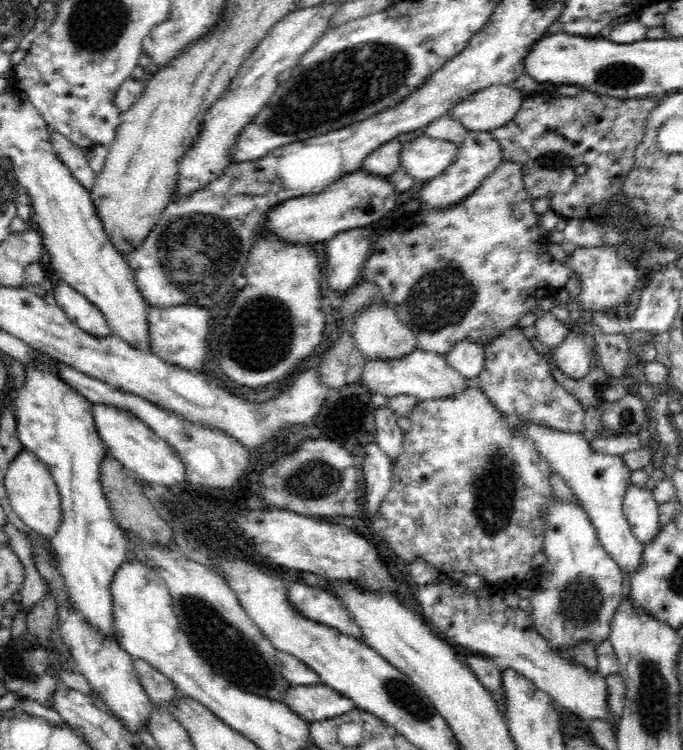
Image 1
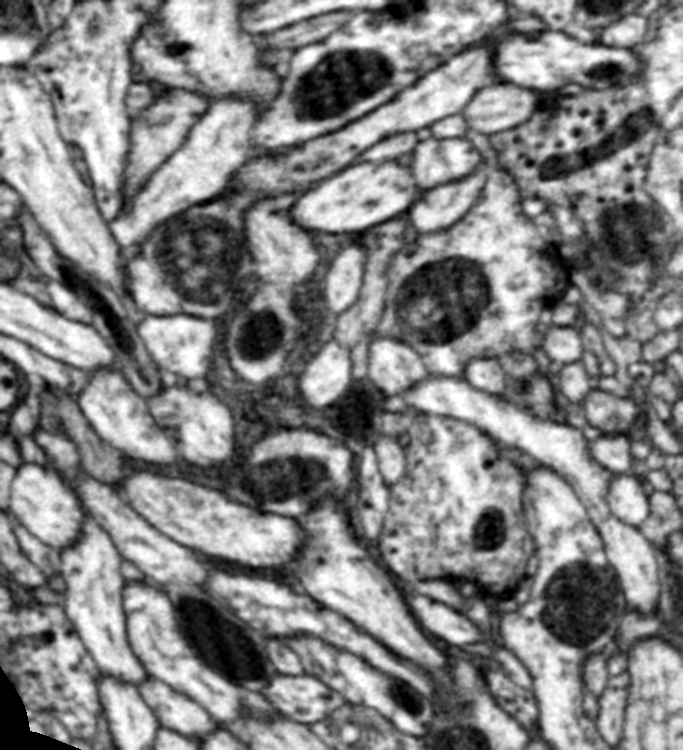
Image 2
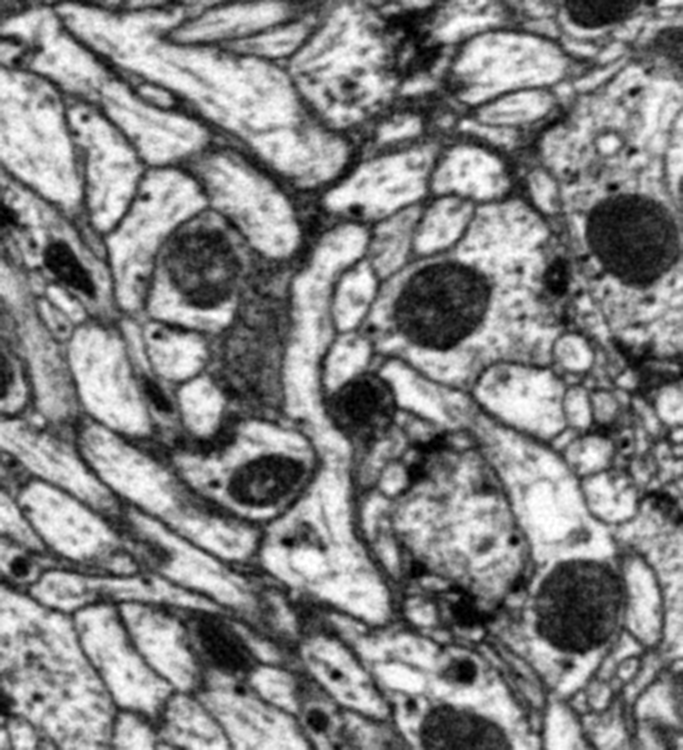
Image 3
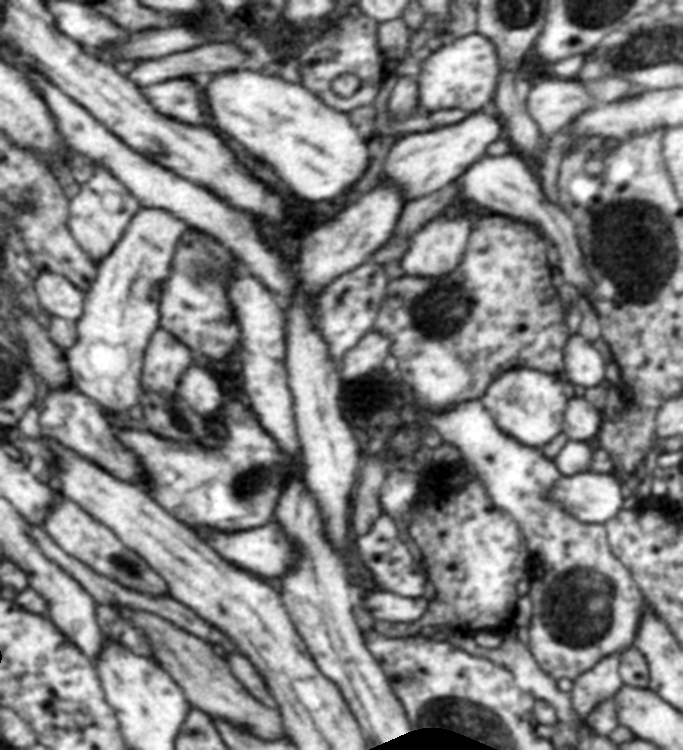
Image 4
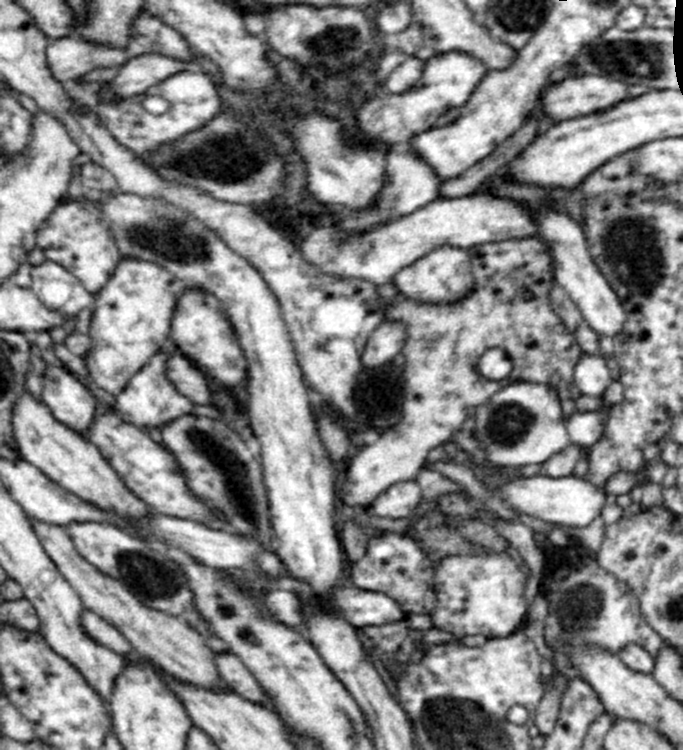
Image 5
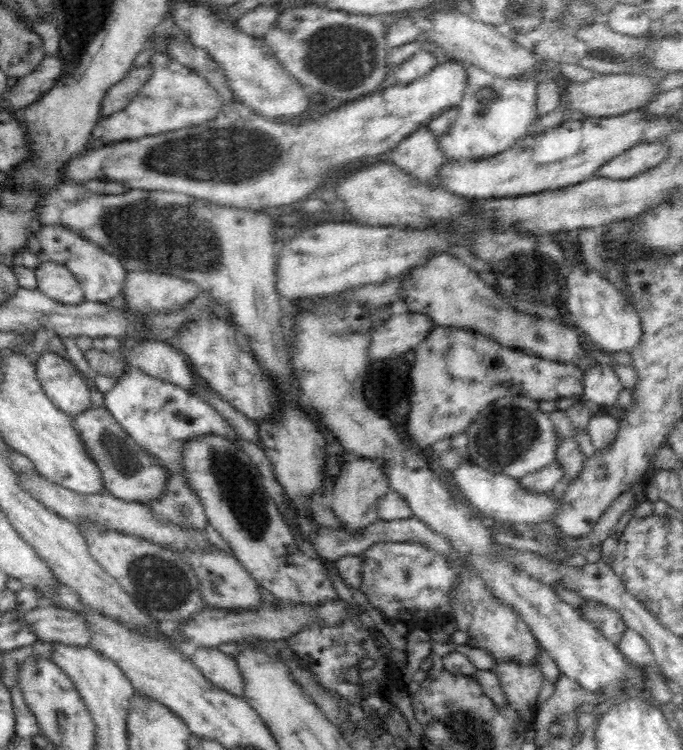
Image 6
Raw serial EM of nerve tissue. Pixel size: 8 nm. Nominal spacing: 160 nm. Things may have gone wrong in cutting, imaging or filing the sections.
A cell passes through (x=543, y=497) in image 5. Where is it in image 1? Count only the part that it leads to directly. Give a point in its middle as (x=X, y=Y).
(x=640, y=506)

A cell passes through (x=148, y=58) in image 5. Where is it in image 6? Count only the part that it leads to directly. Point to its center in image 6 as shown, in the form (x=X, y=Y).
(x=118, y=97)

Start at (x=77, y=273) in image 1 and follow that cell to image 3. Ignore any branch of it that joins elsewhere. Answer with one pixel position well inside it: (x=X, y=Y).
(x=21, y=115)

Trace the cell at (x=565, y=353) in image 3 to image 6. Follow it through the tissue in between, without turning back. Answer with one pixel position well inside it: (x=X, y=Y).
(x=601, y=385)

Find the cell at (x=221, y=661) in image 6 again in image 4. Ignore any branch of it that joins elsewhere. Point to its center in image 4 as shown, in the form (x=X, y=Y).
(x=243, y=669)

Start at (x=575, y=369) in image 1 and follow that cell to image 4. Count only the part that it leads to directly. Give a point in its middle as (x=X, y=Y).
(x=581, y=421)

